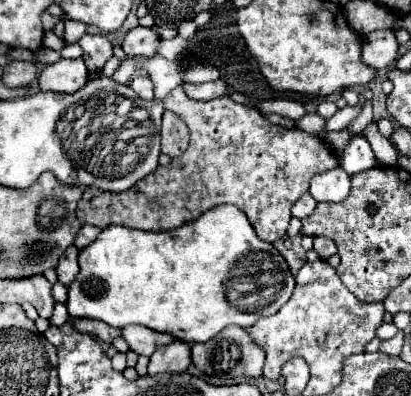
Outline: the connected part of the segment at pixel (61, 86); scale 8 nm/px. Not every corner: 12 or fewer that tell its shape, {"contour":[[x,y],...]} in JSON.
{"contour":[[82,58],[58,60],[38,76],[40,90],[74,94],[88,82]]}

